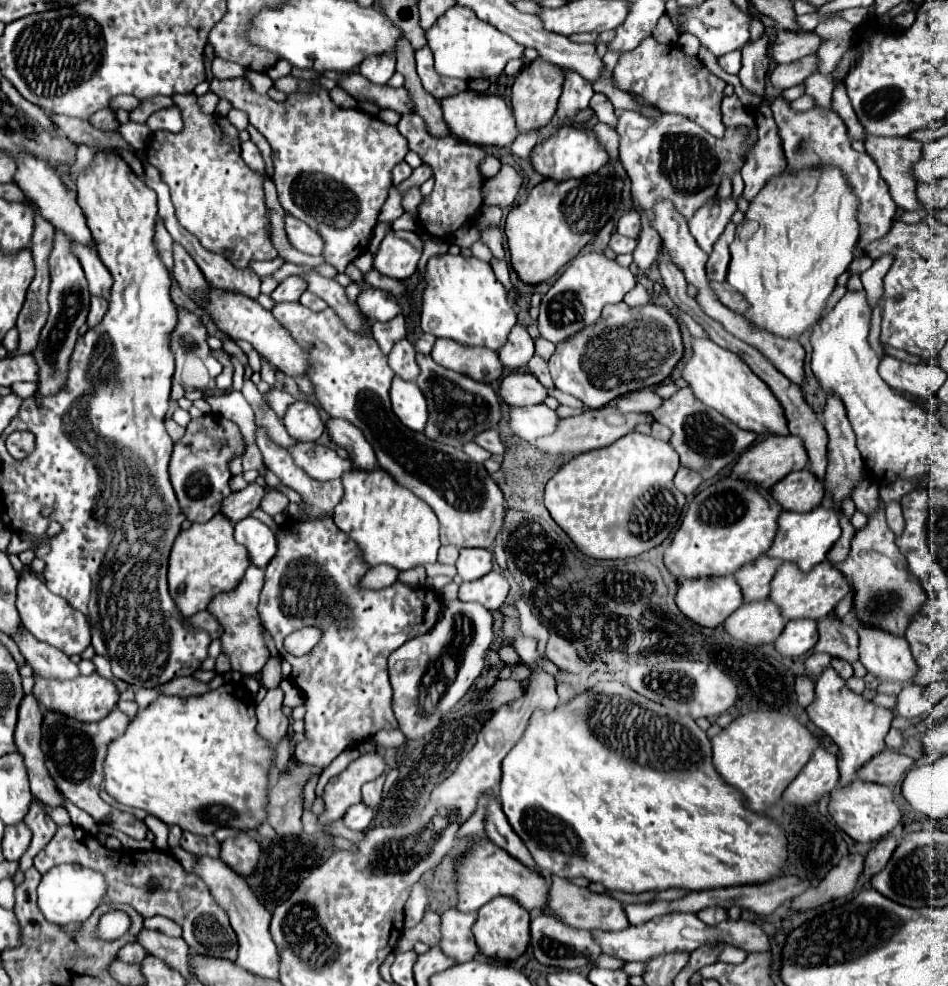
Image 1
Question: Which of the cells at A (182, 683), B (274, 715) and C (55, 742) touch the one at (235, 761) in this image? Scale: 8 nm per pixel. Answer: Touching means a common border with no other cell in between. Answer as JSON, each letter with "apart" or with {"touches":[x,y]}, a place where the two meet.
{"A":{"touches":[184,696]},"B":{"touches":[258,731]},"C":{"touches":[107,752]}}

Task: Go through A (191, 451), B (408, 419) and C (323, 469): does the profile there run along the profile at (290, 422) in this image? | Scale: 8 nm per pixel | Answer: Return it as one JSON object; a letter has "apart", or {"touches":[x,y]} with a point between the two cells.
{"A":"apart","B":"apart","C":{"touches":[306,441]}}

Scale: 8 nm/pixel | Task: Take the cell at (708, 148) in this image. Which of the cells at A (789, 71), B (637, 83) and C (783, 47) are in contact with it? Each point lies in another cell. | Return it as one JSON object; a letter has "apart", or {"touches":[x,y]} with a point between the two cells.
{"A":"apart","B":{"touches":[697,123]},"C":"apart"}

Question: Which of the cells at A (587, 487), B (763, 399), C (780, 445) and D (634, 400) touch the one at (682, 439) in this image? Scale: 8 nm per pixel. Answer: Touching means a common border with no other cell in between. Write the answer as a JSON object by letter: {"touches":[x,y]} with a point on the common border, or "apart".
{"A":{"touches":[675,451]},"B":{"touches":[720,412]},"C":{"touches":[742,453]},"D":{"touches":[658,407]}}

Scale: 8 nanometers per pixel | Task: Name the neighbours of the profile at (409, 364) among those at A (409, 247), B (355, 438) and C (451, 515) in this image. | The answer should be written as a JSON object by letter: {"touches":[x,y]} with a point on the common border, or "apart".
{"A":"apart","B":"apart","C":{"touches":[390,366]}}

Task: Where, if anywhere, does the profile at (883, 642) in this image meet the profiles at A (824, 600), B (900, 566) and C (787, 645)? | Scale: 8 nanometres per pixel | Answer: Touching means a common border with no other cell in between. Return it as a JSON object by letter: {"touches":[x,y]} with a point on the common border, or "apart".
{"A":"apart","B":{"touches":[879,628]},"C":"apart"}

